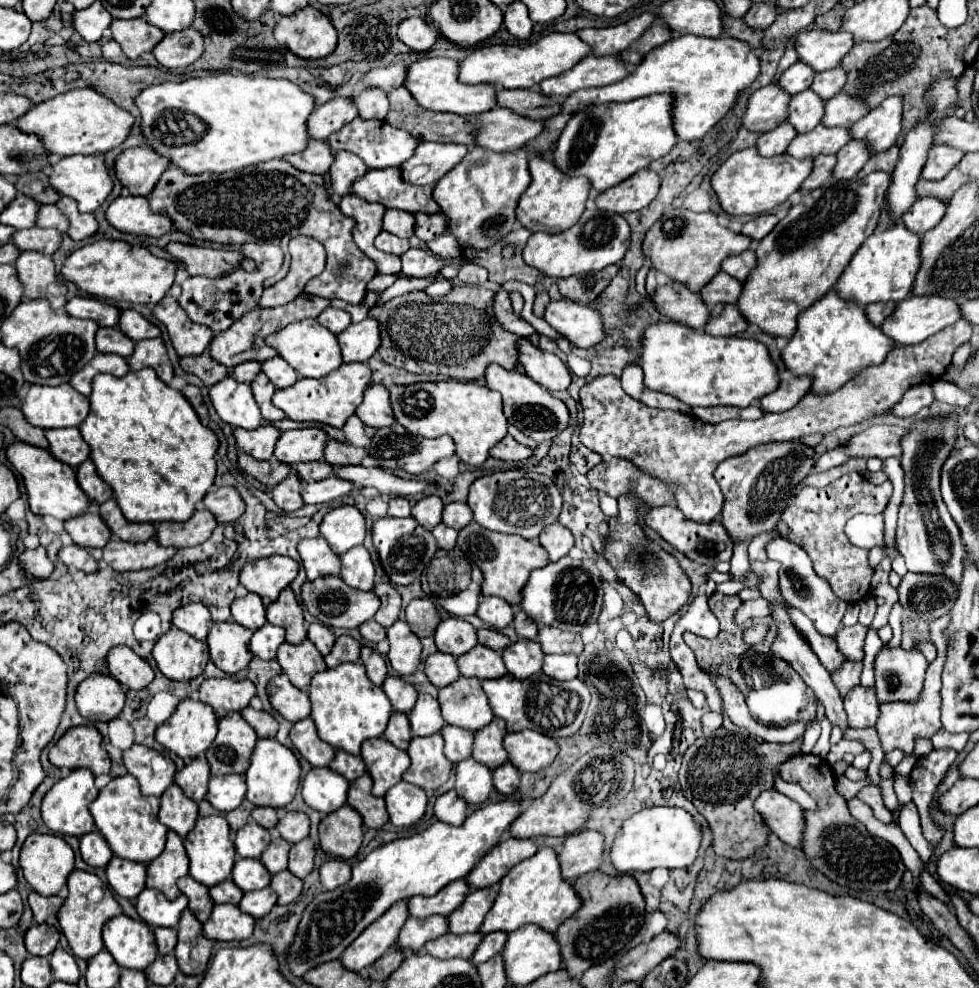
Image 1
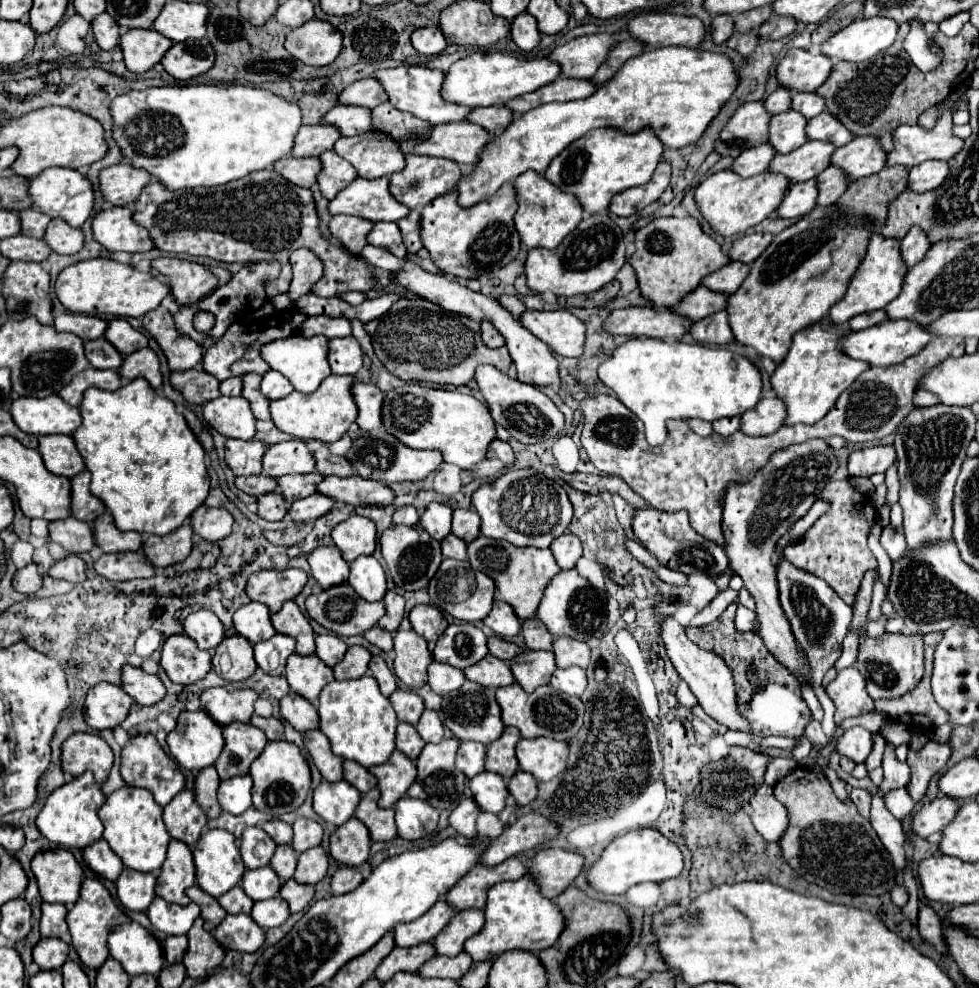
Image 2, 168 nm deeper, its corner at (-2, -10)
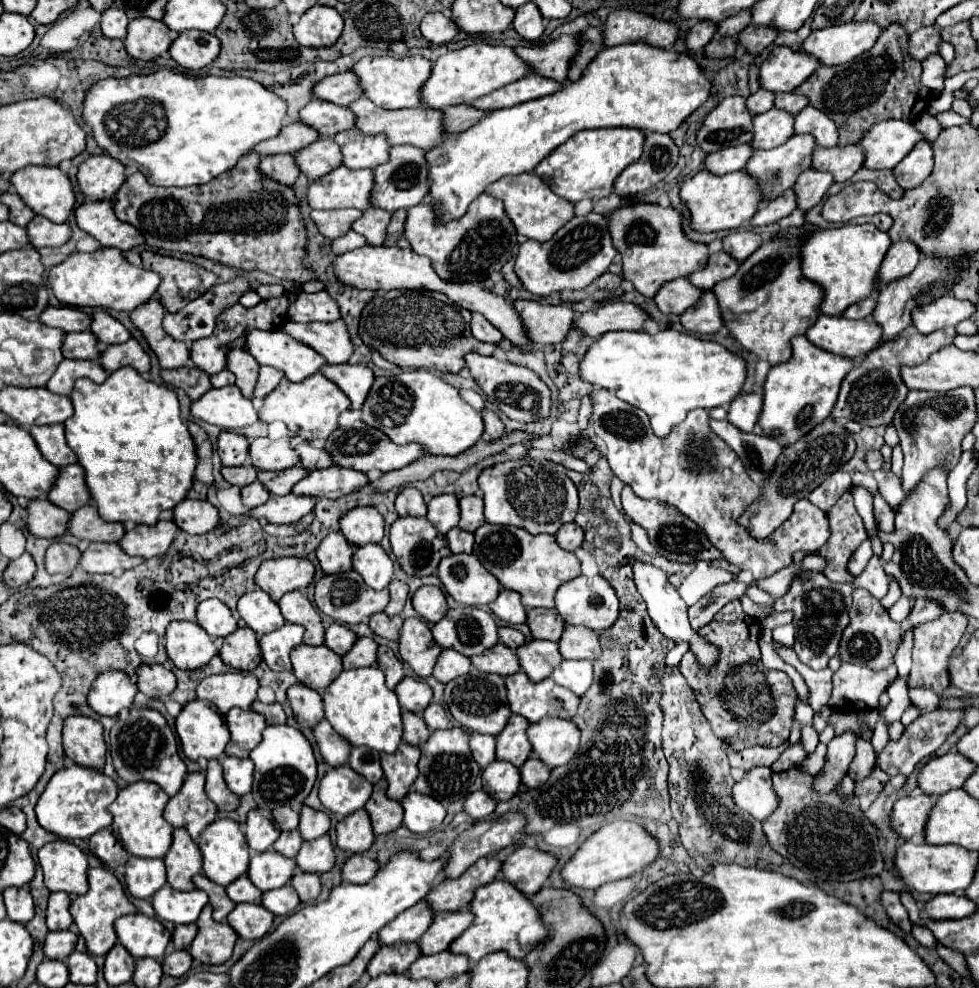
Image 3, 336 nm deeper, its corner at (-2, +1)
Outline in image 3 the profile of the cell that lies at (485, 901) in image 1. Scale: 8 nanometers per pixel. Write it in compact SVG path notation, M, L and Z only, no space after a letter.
M469 909L437 913L429 931L419 941L423 955L433 955L449 949L453 939L457 939L469 927L471 921L473 921L473 913Z

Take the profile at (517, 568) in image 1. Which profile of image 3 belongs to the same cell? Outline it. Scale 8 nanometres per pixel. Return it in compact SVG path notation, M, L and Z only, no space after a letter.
M489 523L481 525L475 531L473 553L479 557L481 565L499 579L505 589L513 589L521 595L521 603L525 609L553 607L557 587L581 573L575 553L561 549L553 535L531 535L519 527Z

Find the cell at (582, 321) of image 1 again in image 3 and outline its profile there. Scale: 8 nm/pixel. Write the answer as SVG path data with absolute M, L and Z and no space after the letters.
M517 299L513 305L519 311L533 343L561 343L573 327L575 311L565 303L549 305L541 301Z

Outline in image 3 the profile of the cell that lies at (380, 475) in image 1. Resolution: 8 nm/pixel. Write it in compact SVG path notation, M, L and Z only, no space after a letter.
M333 465L327 469L309 471L309 475L293 487L293 493L311 495L317 499L319 497L339 499L339 497L357 493L365 487L369 487L369 477L365 473Z

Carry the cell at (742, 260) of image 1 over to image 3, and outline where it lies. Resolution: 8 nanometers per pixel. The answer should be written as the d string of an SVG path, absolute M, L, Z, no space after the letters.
M719 251L719 253L713 253L709 257L709 263L703 269L695 271L689 277L689 281L699 289L701 287L711 289L711 287L715 287L715 283L733 277L733 273L737 273L737 269L739 269L739 263L729 253Z

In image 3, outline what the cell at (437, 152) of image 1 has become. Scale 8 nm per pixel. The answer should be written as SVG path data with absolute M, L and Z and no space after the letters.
M413 145L391 147L389 161L375 169L375 187L371 193L373 207L409 209L413 205L419 205L421 201L425 201L427 195L429 195L429 175L427 175L425 151L419 147L413 147Z

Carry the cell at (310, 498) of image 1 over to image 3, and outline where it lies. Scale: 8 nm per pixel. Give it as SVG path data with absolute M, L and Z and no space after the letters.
M271 495L267 503L249 511L253 517L265 517L269 523L295 523L307 513L313 511L317 499L305 499L305 495L285 495L275 497Z

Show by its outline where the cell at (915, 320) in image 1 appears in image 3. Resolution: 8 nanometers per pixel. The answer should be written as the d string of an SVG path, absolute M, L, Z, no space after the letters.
M819 315L817 323L807 331L807 337L825 351L845 357L859 357L879 347L881 327L877 327L871 317L849 321L843 315Z

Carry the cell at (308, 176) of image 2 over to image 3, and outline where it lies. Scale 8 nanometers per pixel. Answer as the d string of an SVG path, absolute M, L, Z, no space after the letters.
M267 155L261 159L259 165L261 173L265 173L267 177L285 183L285 185L293 185L295 179L299 177L301 171L297 171L297 163L293 159L293 155Z

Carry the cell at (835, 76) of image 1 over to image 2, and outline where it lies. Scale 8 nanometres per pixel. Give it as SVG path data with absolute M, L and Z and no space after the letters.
M811 92L811 94L791 94L791 110L797 110L807 120L811 120L813 116L817 116L825 110L825 102L823 102L823 98L817 98L815 92Z

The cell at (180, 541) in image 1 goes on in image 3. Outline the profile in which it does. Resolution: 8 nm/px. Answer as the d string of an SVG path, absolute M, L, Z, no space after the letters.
M173 519L159 521L157 525L135 525L135 529L127 531L119 541L127 555L141 555L145 559L165 555L171 543L175 541L177 525Z

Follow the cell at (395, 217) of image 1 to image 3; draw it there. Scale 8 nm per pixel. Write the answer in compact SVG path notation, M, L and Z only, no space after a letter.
M367 209L361 219L353 223L353 231L363 235L369 245L383 245L385 243L385 231L391 219L391 211L381 211L381 209Z

